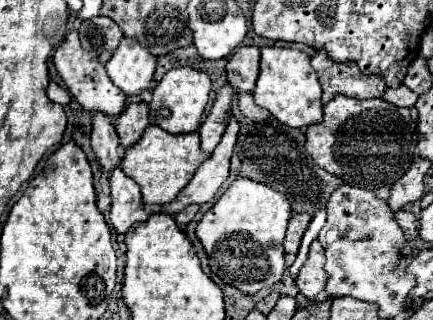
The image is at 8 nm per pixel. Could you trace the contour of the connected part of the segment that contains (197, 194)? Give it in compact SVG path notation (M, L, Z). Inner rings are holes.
M232 116L228 120L228 128L220 140L220 144L216 146L214 154L198 168L198 172L194 174L190 184L176 196L176 200L162 206L162 212L174 216L174 214L182 212L188 204L204 204L216 196L216 192L220 190L220 186L228 178L230 156L232 156L232 148L236 144L238 130L240 130L240 124Z

